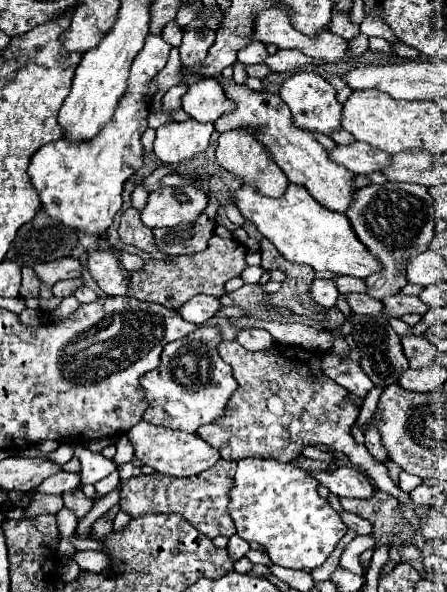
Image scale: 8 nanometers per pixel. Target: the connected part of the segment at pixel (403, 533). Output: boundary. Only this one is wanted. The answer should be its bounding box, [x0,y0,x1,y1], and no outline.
[339,490,414,546]

